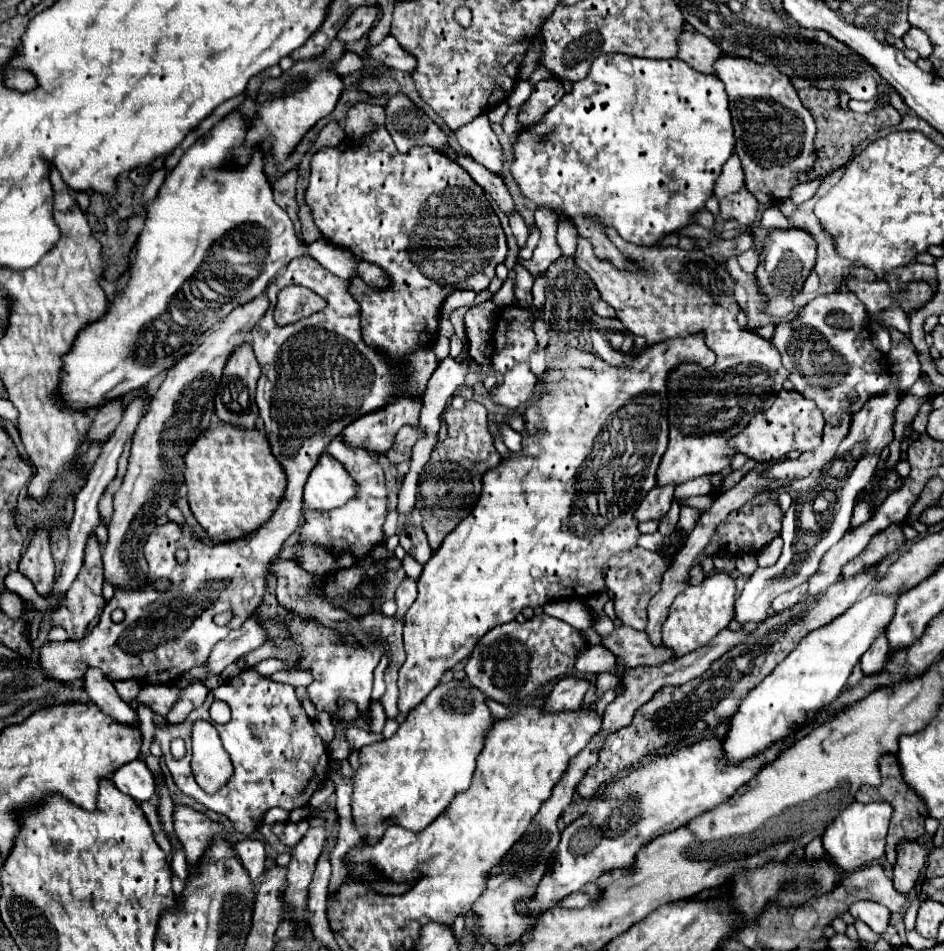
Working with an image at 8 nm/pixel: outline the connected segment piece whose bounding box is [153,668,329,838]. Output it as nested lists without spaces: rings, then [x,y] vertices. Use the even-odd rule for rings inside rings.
[[[245,668],[237,678],[211,690],[203,706],[193,710],[183,726],[169,724],[165,728],[155,728],[153,740],[161,746],[163,760],[177,788],[183,794],[193,796],[205,808],[227,816],[235,824],[235,830],[245,838],[251,838],[251,834],[261,826],[261,820],[269,808],[279,806],[287,812],[301,808],[327,780],[327,748],[313,730],[313,724],[301,708],[299,700],[295,698],[295,688],[289,684],[271,682],[251,668]],[[215,700],[225,700],[233,714],[227,724],[215,724],[223,746],[231,756],[233,776],[229,778],[225,788],[217,790],[215,794],[207,794],[197,786],[191,774],[191,726],[199,718],[209,720],[209,706]],[[173,738],[181,738],[185,742],[185,756],[181,760],[175,760],[169,752]]]

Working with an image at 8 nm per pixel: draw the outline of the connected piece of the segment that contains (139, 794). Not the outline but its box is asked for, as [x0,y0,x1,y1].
[113,760,155,802]

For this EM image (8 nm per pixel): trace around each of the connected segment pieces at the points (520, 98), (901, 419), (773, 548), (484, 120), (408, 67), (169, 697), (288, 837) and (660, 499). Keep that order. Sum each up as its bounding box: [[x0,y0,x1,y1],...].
[[507,80,533,108],[889,392,927,452],[757,538,783,566],[455,112,505,176],[367,36,417,72],[129,684,179,716],[279,820,309,848],[635,486,675,522]]

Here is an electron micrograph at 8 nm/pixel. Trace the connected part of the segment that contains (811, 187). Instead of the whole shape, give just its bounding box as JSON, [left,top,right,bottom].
[789,180,821,204]

